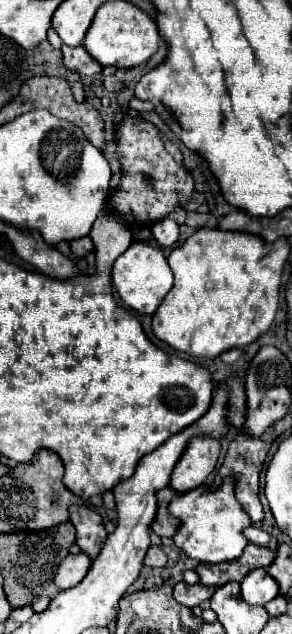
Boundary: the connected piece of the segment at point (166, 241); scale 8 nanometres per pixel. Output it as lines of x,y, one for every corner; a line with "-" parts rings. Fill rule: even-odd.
165,217
163,221
151,225
151,233
161,247
173,247
179,239
179,225
171,217

